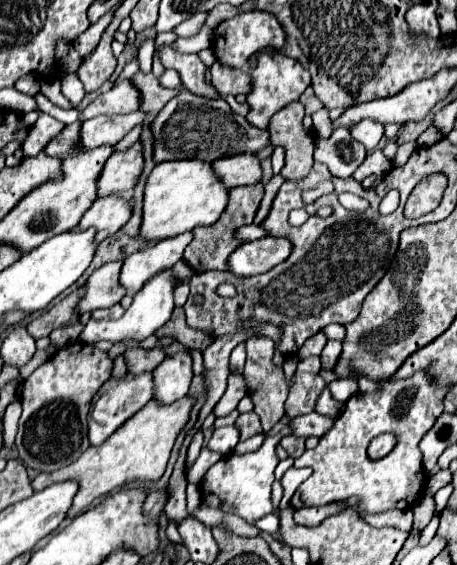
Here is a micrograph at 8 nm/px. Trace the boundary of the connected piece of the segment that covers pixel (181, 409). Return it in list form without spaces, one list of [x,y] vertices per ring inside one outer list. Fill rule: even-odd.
[[[183,396],[181,400],[177,400],[169,406],[161,404],[159,400],[151,400],[135,416],[131,416],[119,430],[115,430],[115,434],[109,440],[105,440],[101,446],[87,448],[87,452],[83,452],[83,456],[79,456],[79,460],[75,460],[67,468],[59,468],[49,474],[39,474],[31,482],[33,490],[37,492],[37,490],[47,488],[49,484],[63,482],[69,478],[73,478],[73,480],[79,478],[81,486],[79,486],[79,492],[69,510],[69,518],[75,518],[81,510],[89,508],[97,498],[107,496],[111,490],[119,488],[121,484],[137,482],[137,480],[157,482],[165,472],[165,466],[169,462],[169,456],[171,456],[177,436],[181,434],[183,426],[189,422],[193,404],[195,404],[195,398],[191,398],[191,396]]]

